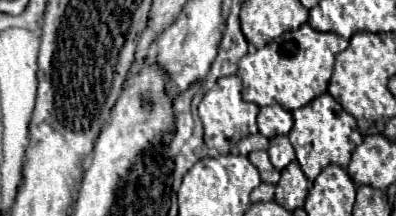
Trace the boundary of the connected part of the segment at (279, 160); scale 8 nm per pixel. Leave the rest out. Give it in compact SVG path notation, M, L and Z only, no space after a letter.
M276 136L270 140L268 156L270 156L270 162L274 164L274 168L278 168L278 170L286 168L296 158L294 148L286 136Z

